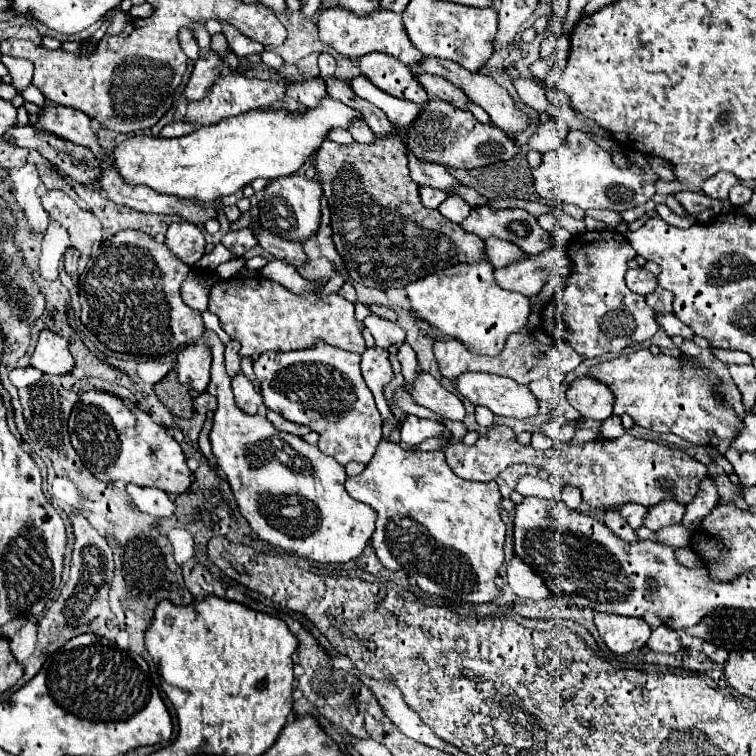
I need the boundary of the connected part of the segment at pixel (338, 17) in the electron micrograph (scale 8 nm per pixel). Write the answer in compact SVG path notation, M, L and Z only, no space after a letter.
M335 7L335 9L325 9L319 15L317 21L319 27L319 39L327 45L331 45L337 53L345 55L345 57L361 57L365 53L373 53L373 51L381 51L381 53L389 53L393 57L397 57L401 63L405 65L413 65L415 61L421 61L423 55L411 45L403 23L401 23L401 15L391 13L391 11L379 11L379 13L371 13L371 17L355 17L351 11Z

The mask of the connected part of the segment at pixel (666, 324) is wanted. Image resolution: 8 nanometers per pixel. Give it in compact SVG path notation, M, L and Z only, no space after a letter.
M659 315L657 317L657 323L667 331L667 335L681 335L683 339L693 339L693 331L687 327L687 325L683 325L675 315Z

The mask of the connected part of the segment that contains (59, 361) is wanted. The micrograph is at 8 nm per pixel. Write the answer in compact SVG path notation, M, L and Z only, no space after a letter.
M43 329L39 333L39 339L37 339L37 345L29 363L31 367L43 373L51 373L51 375L65 375L75 365L69 353L67 341L49 329Z

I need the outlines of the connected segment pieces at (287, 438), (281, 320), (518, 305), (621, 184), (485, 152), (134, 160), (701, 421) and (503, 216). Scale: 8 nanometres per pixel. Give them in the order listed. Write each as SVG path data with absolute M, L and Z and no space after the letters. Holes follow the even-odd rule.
M205 331L203 341L211 347L211 353L213 353L211 383L207 387L207 393L211 393L217 399L217 411L215 411L209 441L219 469L227 475L227 481L237 499L241 515L251 525L253 523L251 519L255 513L253 531L259 535L259 539L287 553L295 553L303 559L323 563L323 565L355 561L371 541L371 535L375 531L377 511L365 503L355 501L345 491L343 487L347 479L345 467L339 465L335 459L323 455L315 445L305 443L301 437L273 429L273 425L263 415L241 413L233 401L231 379L225 373L225 363L223 363L225 345L211 331ZM289 497L297 497L315 507L315 509L303 509L303 513L313 513L313 523L303 523L303 517L291 519L283 515L281 517L263 515L263 513L289 513L289 509L267 511L271 507L271 503L267 501L273 501L273 507L279 507L279 499L289 499ZM267 517L277 519L275 527L261 525L261 523L269 523Z
M261 275L217 279L209 285L209 307L223 325L223 331L241 343L241 357L259 357L265 351L293 351L311 347L317 339L345 351L363 353L365 341L361 337L363 323L353 317L353 303L339 295L317 299L317 291L309 295L295 295L283 285Z
M483 259L475 265L455 265L443 275L435 273L405 287L411 307L417 315L451 339L463 341L475 353L495 355L503 349L505 339L525 327L531 303L519 293L501 289L493 279L493 265Z
M569 131L567 141L543 155L543 161L537 169L533 169L535 191L549 201L555 203L573 203L581 209L611 209L611 211L627 211L637 205L647 203L655 195L653 183L657 175L653 171L645 171L645 175L635 175L627 167L615 167L611 155L603 151L587 133Z
M429 101L421 111L423 113L419 113L405 129L407 149L421 161L455 169L477 169L497 161L509 161L519 151L519 145L507 133L503 133L499 127L481 125L465 109L457 109L443 101Z
M325 97L317 109L309 109L305 115L291 117L277 109L247 111L217 125L199 127L187 137L161 139L135 135L113 149L113 159L127 185L147 185L163 195L211 205L237 193L257 177L273 181L295 173L319 149L329 129L347 129L353 117L359 117L355 109Z
M641 349L641 351L635 351L635 353L619 357L619 359L597 363L589 369L589 375L603 381L613 391L613 395L615 395L613 415L621 417L627 413L639 427L645 427L645 429L651 429L657 433L673 433L695 445L709 445L709 441L711 441L709 433L715 433L719 439L735 439L745 429L745 423L737 417L733 407L717 393L721 387L719 377L715 377L715 373L711 369L695 365L691 359L687 359L683 363L681 359L661 355L661 353L653 355L647 349Z
M475 207L471 209L471 215L461 223L461 227L479 235L481 239L499 237L511 241L527 255L539 255L553 247L551 233L541 229L537 219L525 209Z

